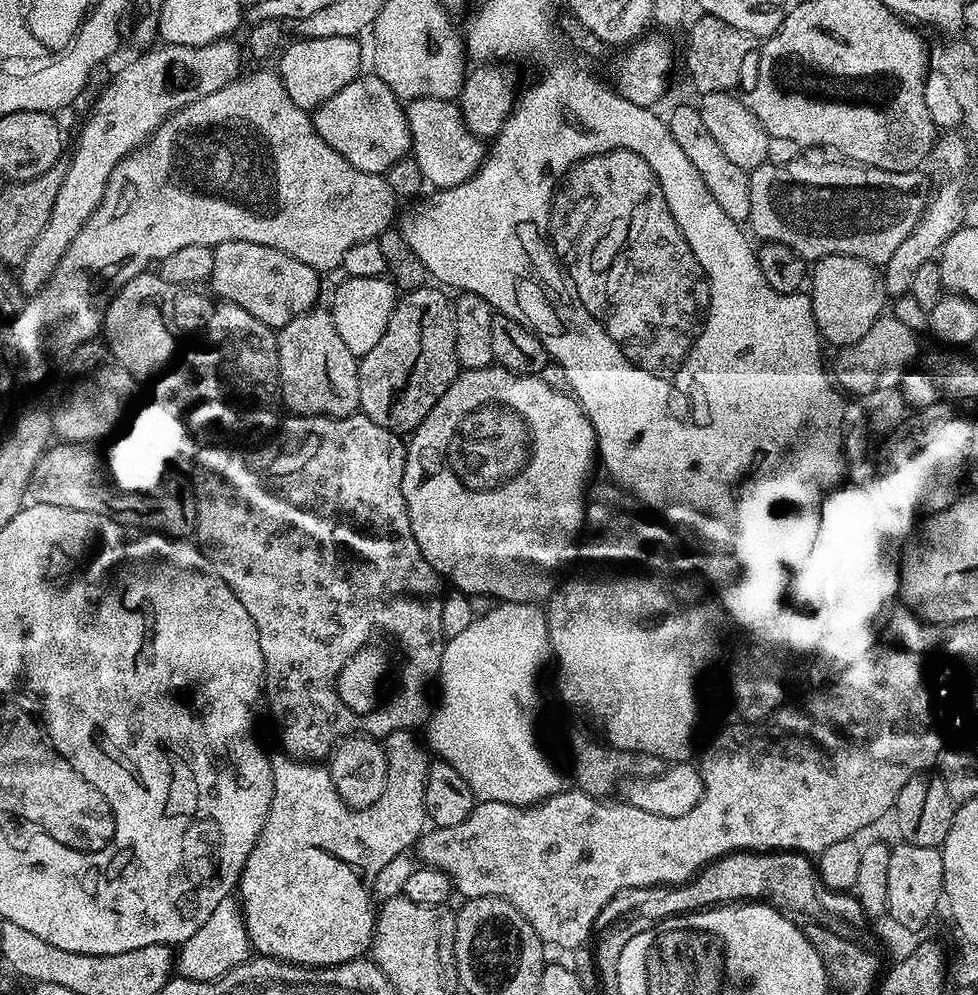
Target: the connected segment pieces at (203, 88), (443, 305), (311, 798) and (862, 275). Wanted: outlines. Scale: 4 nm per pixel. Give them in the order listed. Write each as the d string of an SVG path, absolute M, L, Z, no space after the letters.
M225 38L222 40L215 40L206 46L178 46L177 44L161 43L160 48L157 46L149 47L141 54L137 60L129 62L125 68L120 68L116 72L116 77L105 86L100 92L100 97L96 100L96 105L92 108L92 113L88 116L88 121L80 128L80 137L76 140L76 149L72 152L72 161L67 161L64 170L64 181L62 182L62 190L58 190L58 198L54 198L54 210L50 214L50 222L46 222L46 230L42 230L42 234L38 234L38 242L34 242L34 246L30 246L30 254L26 254L26 258L18 265L18 288L24 291L24 294L31 294L42 290L42 286L46 286L46 282L50 278L50 274L54 274L54 270L58 266L58 262L62 260L62 254L66 254L66 246L70 246L70 242L74 242L74 234L78 234L78 230L82 230L84 223L90 218L90 214L94 214L96 207L102 202L104 191L108 185L110 174L114 170L114 166L118 166L118 162L122 162L122 158L128 155L129 152L137 151L147 144L148 139L158 130L158 126L162 126L162 122L166 122L178 110L182 110L186 106L190 106L190 102L198 102L202 98L206 98L206 94L214 94L214 90L222 90L222 86L226 86L241 73L240 69L240 52L242 56L242 48L235 44L235 39Z
M436 286L403 293L396 301L386 334L382 334L378 346L370 354L359 357L360 412L370 422L378 422L378 426L386 426L386 430L397 434L415 432L461 371L456 359L453 301L448 301L447 291L432 287Z
M408 730L391 733L392 748L390 744L387 749L388 777L386 778L386 790L382 790L382 798L378 798L378 802L365 808L352 808L346 802L342 802L338 790L334 790L331 779L320 780L320 766L317 763L297 760L295 756L289 756L280 750L271 753L274 794L270 802L268 817L262 826L262 834L258 834L258 842L254 842L254 850L250 850L250 858L246 858L246 866L242 870L238 885L238 903L244 913L248 940L259 955L268 956L272 960L283 960L285 964L298 964L301 968L329 968L335 964L345 964L351 960L361 959L371 949L372 932L376 928L377 913L371 894L372 881L375 880L378 870L382 870L382 866L386 866L386 862L390 862L390 858L405 855L409 851L408 847L411 844L413 847L419 841L426 828L424 795L426 794L426 774L428 773L430 756L422 744L422 749L420 749L419 742L412 736L415 735Z
M824 256L810 268L810 295L821 337L837 349L858 342L879 316L885 315L884 278L877 265L853 256Z

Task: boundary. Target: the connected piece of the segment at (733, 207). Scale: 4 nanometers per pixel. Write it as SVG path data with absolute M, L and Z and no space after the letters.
M695 103L680 104L669 116L666 116L666 123L674 142L682 146L682 154L690 158L690 163L694 170L702 176L702 182L706 182L706 190L714 194L714 202L730 214L730 218L737 222L747 221L750 214L750 182L749 173L742 170L742 166L737 166L734 161L726 155L711 135L710 130L706 130L706 125L702 122L702 114Z

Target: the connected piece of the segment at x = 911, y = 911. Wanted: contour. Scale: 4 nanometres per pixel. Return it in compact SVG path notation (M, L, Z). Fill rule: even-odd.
M903 842L897 843L891 849L890 866L887 871L886 902L888 903L887 915L897 922L902 922L915 930L922 929L924 923L936 912L936 907L941 907L944 894L944 867L942 866L942 851L940 848L927 848L914 846Z

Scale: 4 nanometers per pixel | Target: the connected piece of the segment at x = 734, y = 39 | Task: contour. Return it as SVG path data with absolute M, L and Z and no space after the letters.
M701 15L691 25L688 34L688 70L692 74L692 84L697 88L697 93L736 90L744 76L748 55L757 51L757 37L722 22L722 18L706 15Z

